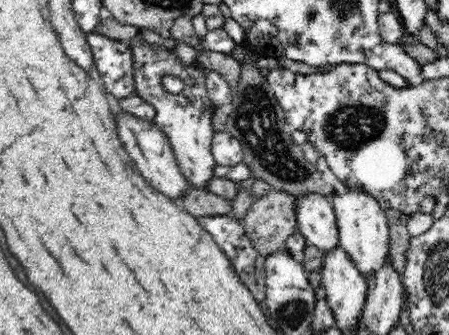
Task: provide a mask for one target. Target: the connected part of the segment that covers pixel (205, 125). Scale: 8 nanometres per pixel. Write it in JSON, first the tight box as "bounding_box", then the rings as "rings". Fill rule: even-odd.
{"bounding_box":[128,37,216,189],"rings":[[[135,37],[128,41],[133,54],[133,77],[135,80],[135,95],[144,98],[156,109],[154,124],[161,135],[168,137],[174,151],[178,167],[186,183],[201,189],[207,189],[209,180],[215,178],[213,168],[216,166],[212,154],[212,139],[216,133],[211,126],[211,117],[215,110],[205,87],[207,69],[200,63],[183,65],[177,58],[174,48],[148,44],[142,38]],[[173,75],[185,82],[185,89],[179,95],[169,93],[162,86],[162,77]]]}

